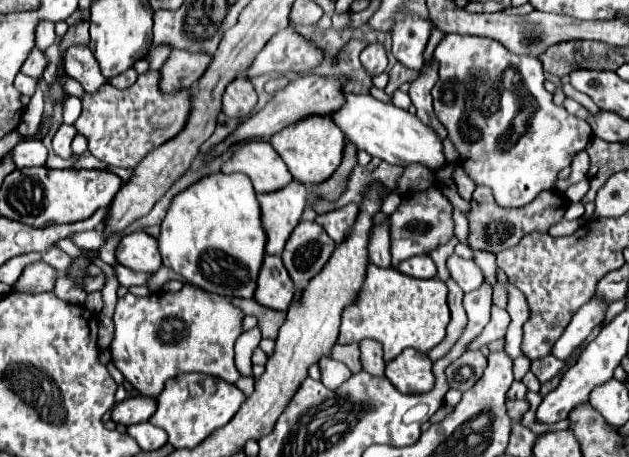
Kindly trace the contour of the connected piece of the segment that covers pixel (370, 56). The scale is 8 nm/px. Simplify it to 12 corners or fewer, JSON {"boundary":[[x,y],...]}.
{"boundary":[[370,44],[360,60],[370,76],[386,70],[388,58],[382,44]]}

